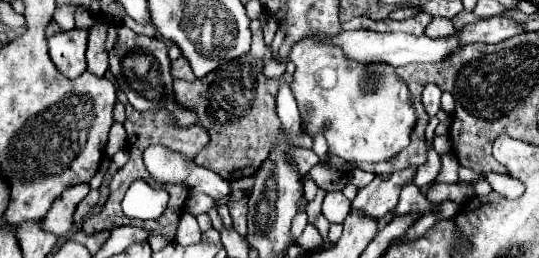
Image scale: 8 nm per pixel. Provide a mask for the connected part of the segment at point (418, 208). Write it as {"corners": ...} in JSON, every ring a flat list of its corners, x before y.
{"corners":[[410,183,410,185,406,185,406,187,402,189,402,195,400,195,400,201,398,201,396,209,390,211,390,213,386,213,386,215,378,221,378,223,382,223,382,225,378,225,378,229,384,229,396,215,404,215,404,213,410,213,410,211,428,213,428,211,432,211,432,209,436,209,436,207,438,207,438,205,428,203,426,197,422,195,422,191,420,191,414,183]]}

